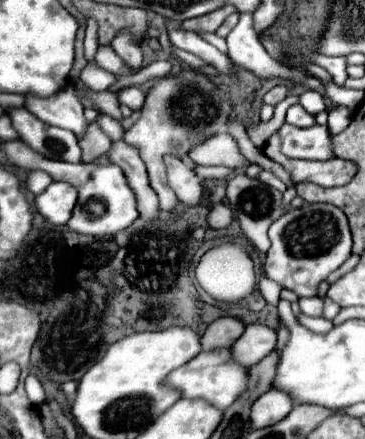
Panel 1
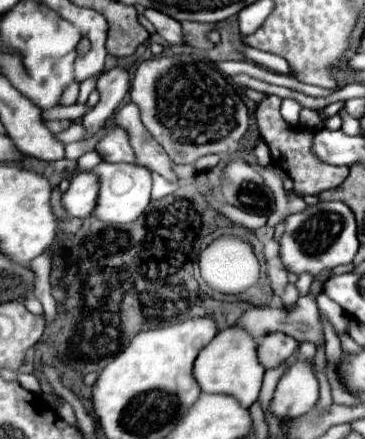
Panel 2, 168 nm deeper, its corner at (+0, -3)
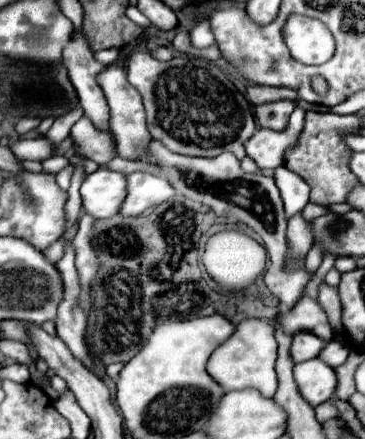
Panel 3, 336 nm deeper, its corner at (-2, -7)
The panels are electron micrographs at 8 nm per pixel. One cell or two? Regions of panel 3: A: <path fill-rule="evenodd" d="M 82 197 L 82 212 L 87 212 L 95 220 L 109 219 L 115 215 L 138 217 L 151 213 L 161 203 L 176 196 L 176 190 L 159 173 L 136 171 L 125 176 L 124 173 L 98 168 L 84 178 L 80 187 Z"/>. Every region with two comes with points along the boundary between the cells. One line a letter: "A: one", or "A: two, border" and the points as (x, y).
A: two, border (126, 176), (127, 194), (121, 203), (120, 213)

